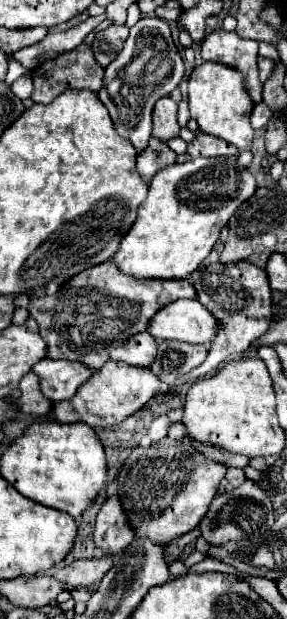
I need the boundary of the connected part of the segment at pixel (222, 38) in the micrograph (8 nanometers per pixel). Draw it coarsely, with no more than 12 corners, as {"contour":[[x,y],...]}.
{"contour":[[214,29],[202,39],[204,61],[244,73],[252,101],[262,101],[256,41]]}

